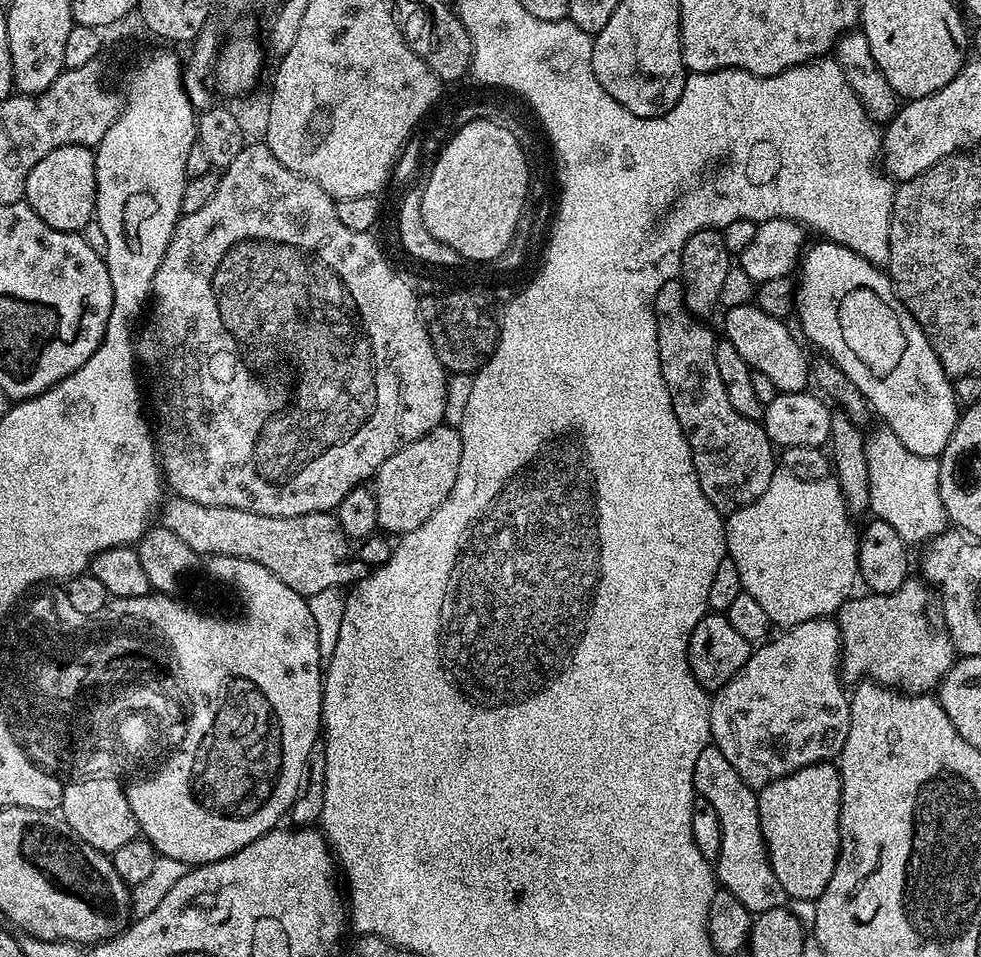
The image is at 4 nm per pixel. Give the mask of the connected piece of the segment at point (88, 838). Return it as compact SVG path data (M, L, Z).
M107 776L93 780L73 779L64 784L64 793L59 811L62 819L94 850L110 854L138 834L134 810L130 810L128 793L119 779Z

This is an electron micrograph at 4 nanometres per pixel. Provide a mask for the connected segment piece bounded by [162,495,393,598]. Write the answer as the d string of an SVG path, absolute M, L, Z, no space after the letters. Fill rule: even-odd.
M173 495L172 500L165 499L162 504L162 516L164 512L164 520L162 526L166 530L174 530L174 534L178 534L178 538L182 538L182 542L186 542L186 546L190 546L190 550L194 550L197 556L201 558L211 558L213 556L233 556L234 558L246 558L250 562L258 562L258 566L266 566L266 570L270 570L270 574L274 574L274 578L282 578L282 582L286 582L286 586L290 586L290 590L294 590L302 597L310 597L318 594L322 590L330 590L331 588L343 589L343 584L347 586L355 585L357 580L364 579L369 571L380 567L388 560L393 545L387 544L384 540L376 540L377 538L369 538L359 546L349 540L348 535L340 529L340 523L336 521L332 512L315 512L314 514L302 514L301 516L271 516L270 514L254 514L250 510L238 510L230 506L202 506L198 502L190 502L186 498Z

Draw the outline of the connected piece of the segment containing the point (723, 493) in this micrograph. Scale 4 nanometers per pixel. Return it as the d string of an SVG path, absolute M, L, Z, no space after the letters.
M679 279L666 282L652 303L656 315L658 330L658 358L662 366L662 378L666 382L666 390L670 390L670 402L674 406L674 414L684 431L686 442L690 446L690 454L694 462L694 470L698 474L698 482L702 486L702 494L710 498L710 502L721 514L736 512L742 506L750 506L762 494L766 494L766 486L770 486L770 478L778 470L778 452L772 439L766 434L763 423L742 418L734 406L730 406L730 397L726 394L726 386L722 386L722 378L718 374L718 362L709 358L710 348L704 345L704 328L699 319L688 311L684 301L684 285Z

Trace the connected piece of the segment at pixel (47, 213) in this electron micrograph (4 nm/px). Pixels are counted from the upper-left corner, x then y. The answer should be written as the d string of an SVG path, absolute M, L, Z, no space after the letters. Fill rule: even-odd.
M71 144L50 150L26 178L24 200L54 230L83 233L96 215L96 154L86 146Z

